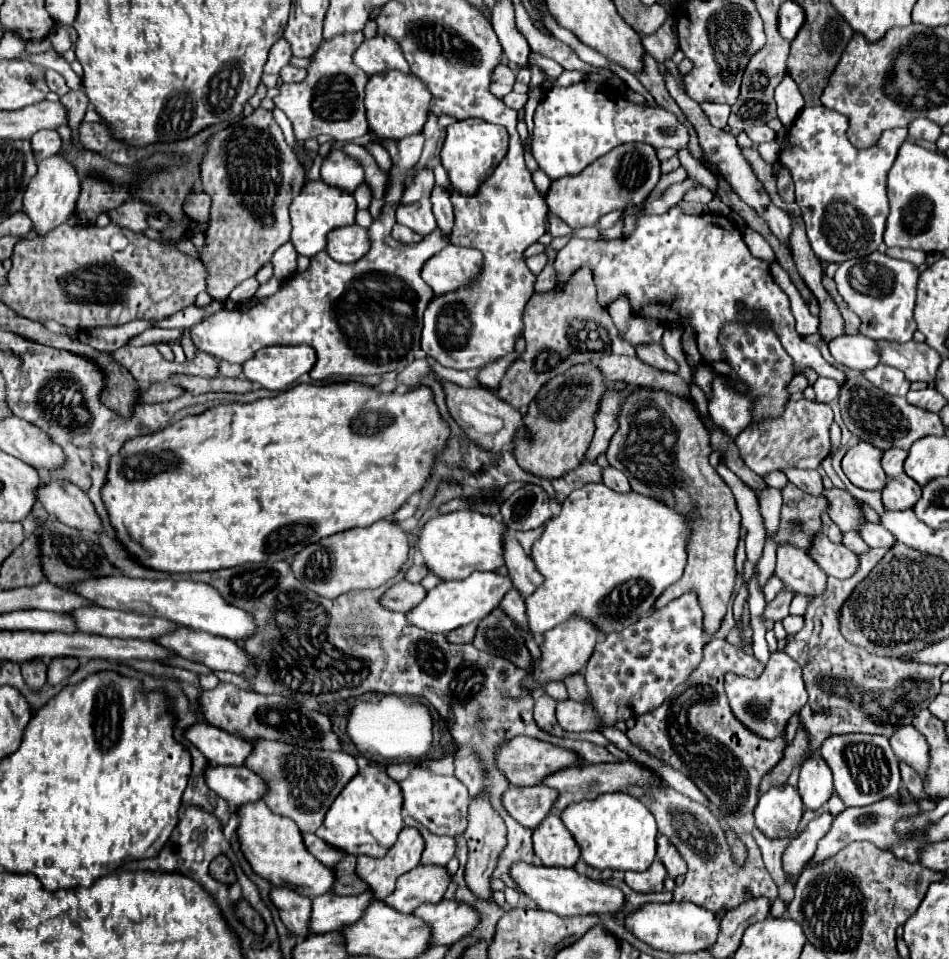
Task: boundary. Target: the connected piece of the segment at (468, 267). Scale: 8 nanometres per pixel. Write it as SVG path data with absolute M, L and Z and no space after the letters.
M448 245L424 263L422 277L432 287L434 295L444 295L462 285L468 285L472 277L480 273L482 253L470 247Z

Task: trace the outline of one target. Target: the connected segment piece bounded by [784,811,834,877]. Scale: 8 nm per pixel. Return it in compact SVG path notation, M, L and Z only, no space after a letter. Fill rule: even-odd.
M824 811L818 819L810 821L808 827L790 841L786 853L784 853L784 869L798 877L798 873L802 871L802 867L812 859L812 853L816 851L818 841L828 833L828 829L832 827L834 815L830 811Z

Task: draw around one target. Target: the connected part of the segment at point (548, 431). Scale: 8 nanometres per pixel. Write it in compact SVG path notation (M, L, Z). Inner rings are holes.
M594 363L572 365L572 369L562 373L562 377L548 381L548 385L536 393L528 413L524 415L524 425L532 433L532 441L516 441L514 457L520 467L548 479L558 479L576 469L584 461L588 445L592 443L596 431L594 415L606 391L608 385Z

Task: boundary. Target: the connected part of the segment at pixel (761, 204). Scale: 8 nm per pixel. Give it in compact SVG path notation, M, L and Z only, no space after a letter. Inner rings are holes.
M670 73L666 75L666 89L668 89L668 93L672 95L672 99L678 103L678 107L680 107L684 113L688 113L688 117L692 119L700 146L703 153L706 153L708 163L710 163L714 169L718 169L718 173L720 173L722 177L726 177L726 179L728 179L728 183L732 185L732 189L740 195L740 199L742 199L744 203L748 203L750 207L754 207L754 209L758 211L758 215L766 219L766 223L770 225L770 231L772 231L772 233L774 233L782 243L788 243L788 235L790 235L790 231L792 231L792 227L790 227L790 217L788 217L788 213L786 213L786 211L782 211L782 209L778 209L776 205L772 205L772 201L770 201L768 193L764 191L764 187L760 185L760 181L758 181L758 179L756 179L756 175L752 173L750 165L748 165L748 163L746 163L746 159L742 157L740 147L736 145L736 137L734 137L732 133L722 131L722 129L710 127L710 123L708 123L706 115L702 113L700 105L698 105L696 101L692 101L688 95L684 95L684 93L682 93L682 89L680 89L678 81L676 81ZM676 87L678 87L678 91L676 91Z

